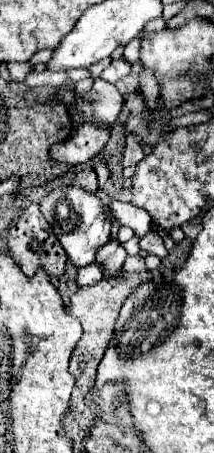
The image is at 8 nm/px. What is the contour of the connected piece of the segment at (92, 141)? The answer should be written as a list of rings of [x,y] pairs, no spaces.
[[[84,122],[74,130],[66,142],[54,144],[50,148],[50,158],[58,164],[70,166],[86,166],[100,154],[110,138],[110,126],[94,126],[94,122]]]

